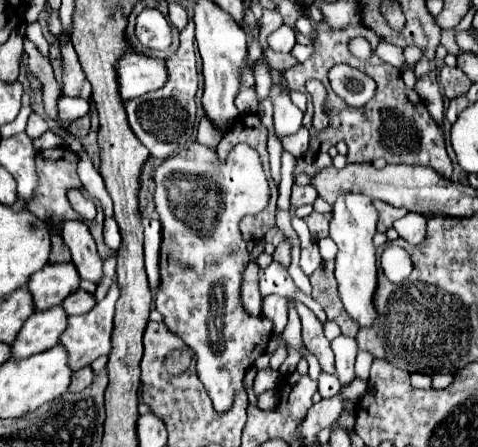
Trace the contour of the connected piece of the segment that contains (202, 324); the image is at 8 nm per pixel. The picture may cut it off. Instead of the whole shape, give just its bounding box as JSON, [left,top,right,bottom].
[155,143,271,411]

